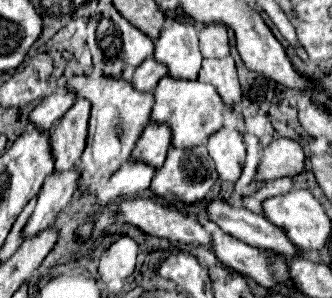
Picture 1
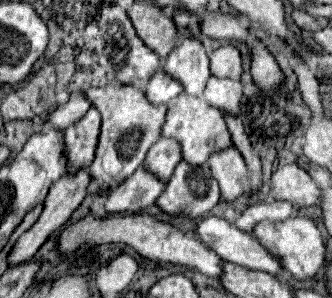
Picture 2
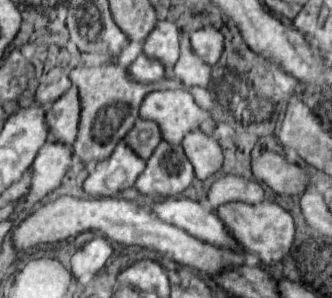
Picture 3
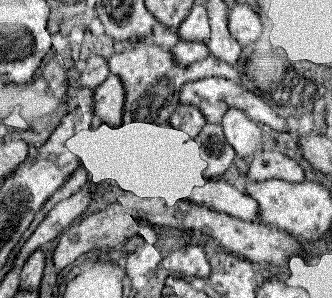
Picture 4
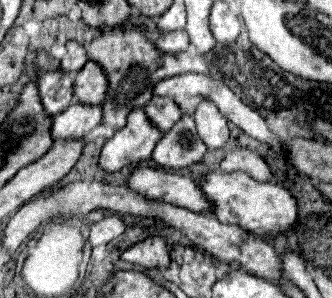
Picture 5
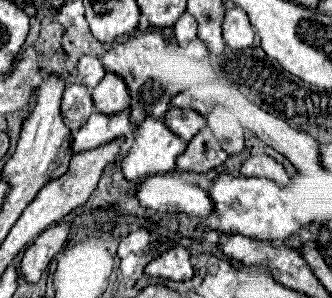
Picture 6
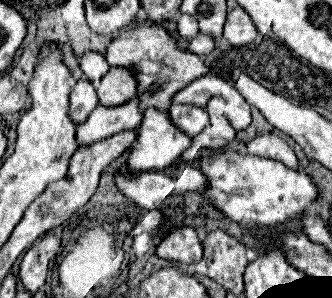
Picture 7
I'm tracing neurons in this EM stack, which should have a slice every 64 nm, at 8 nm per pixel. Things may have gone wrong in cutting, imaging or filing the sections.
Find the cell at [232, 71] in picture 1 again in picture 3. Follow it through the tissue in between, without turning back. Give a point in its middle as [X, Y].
[192, 71]

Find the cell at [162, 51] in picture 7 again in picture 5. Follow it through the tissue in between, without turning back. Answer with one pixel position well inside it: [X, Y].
[129, 61]

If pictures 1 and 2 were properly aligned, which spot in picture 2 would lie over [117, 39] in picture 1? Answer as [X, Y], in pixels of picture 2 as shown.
[126, 57]

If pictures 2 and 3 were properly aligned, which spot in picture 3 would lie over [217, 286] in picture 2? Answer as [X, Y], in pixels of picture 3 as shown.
[190, 271]

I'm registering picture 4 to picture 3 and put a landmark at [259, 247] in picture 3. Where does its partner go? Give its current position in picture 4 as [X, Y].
[302, 227]

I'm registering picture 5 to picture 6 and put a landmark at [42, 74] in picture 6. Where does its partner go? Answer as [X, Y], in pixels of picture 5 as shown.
[30, 53]

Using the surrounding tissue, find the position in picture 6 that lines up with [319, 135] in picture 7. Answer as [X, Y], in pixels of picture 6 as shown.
[311, 154]

